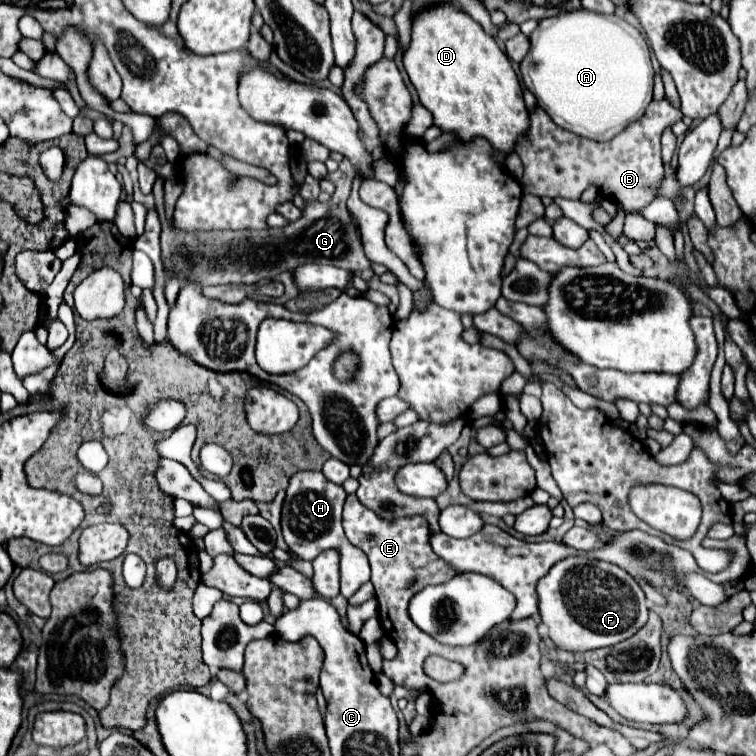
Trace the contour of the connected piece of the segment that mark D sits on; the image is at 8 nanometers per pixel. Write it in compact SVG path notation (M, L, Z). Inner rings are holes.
M452 4L414 16L412 42L404 52L404 70L418 92L420 104L432 112L434 126L442 132L454 132L464 142L484 138L506 156L516 150L518 138L526 136L530 116L510 60L478 22Z

